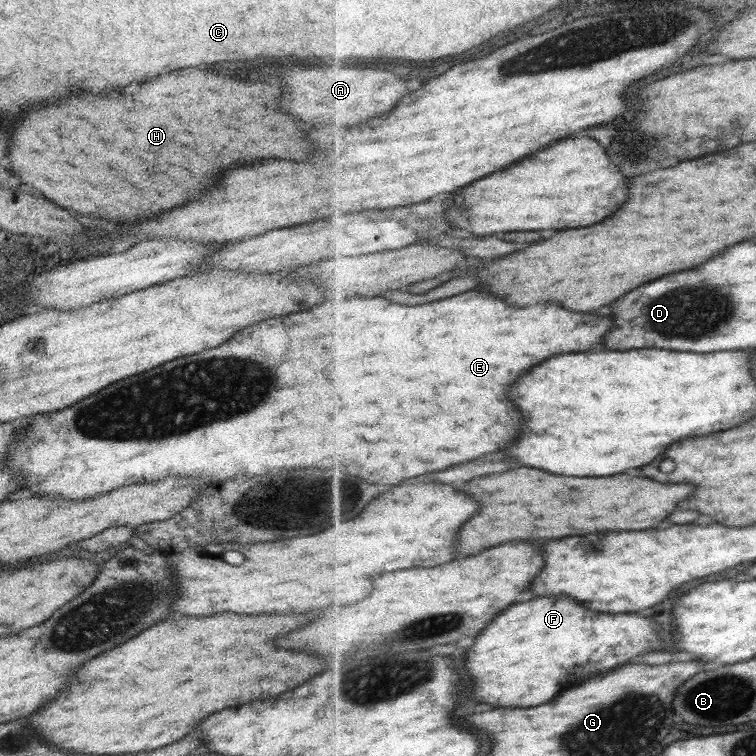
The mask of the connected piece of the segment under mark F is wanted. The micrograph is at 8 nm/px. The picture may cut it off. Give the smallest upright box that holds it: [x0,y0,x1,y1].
[467,596,665,708]

